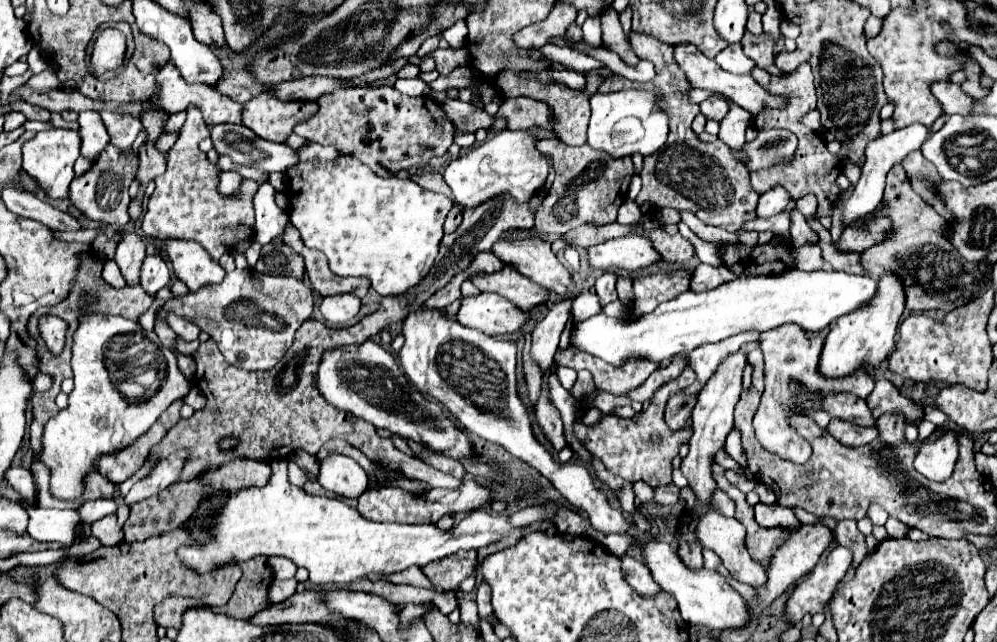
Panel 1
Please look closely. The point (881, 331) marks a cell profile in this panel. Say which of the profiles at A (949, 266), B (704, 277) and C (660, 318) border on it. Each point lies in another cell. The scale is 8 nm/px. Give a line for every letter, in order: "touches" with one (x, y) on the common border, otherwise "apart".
A: touches (903, 282)
B: apart
C: touches (856, 308)

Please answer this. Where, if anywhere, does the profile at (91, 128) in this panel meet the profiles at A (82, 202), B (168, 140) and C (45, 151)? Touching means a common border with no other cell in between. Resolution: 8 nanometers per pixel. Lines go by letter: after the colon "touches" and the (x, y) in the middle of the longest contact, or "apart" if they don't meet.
A: touches (100, 152)
B: apart
C: touches (79, 142)

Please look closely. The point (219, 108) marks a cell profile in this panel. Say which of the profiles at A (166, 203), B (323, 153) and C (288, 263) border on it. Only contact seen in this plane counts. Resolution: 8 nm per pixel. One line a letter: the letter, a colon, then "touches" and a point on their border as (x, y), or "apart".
A: touches (200, 111)
B: apart
C: apart

